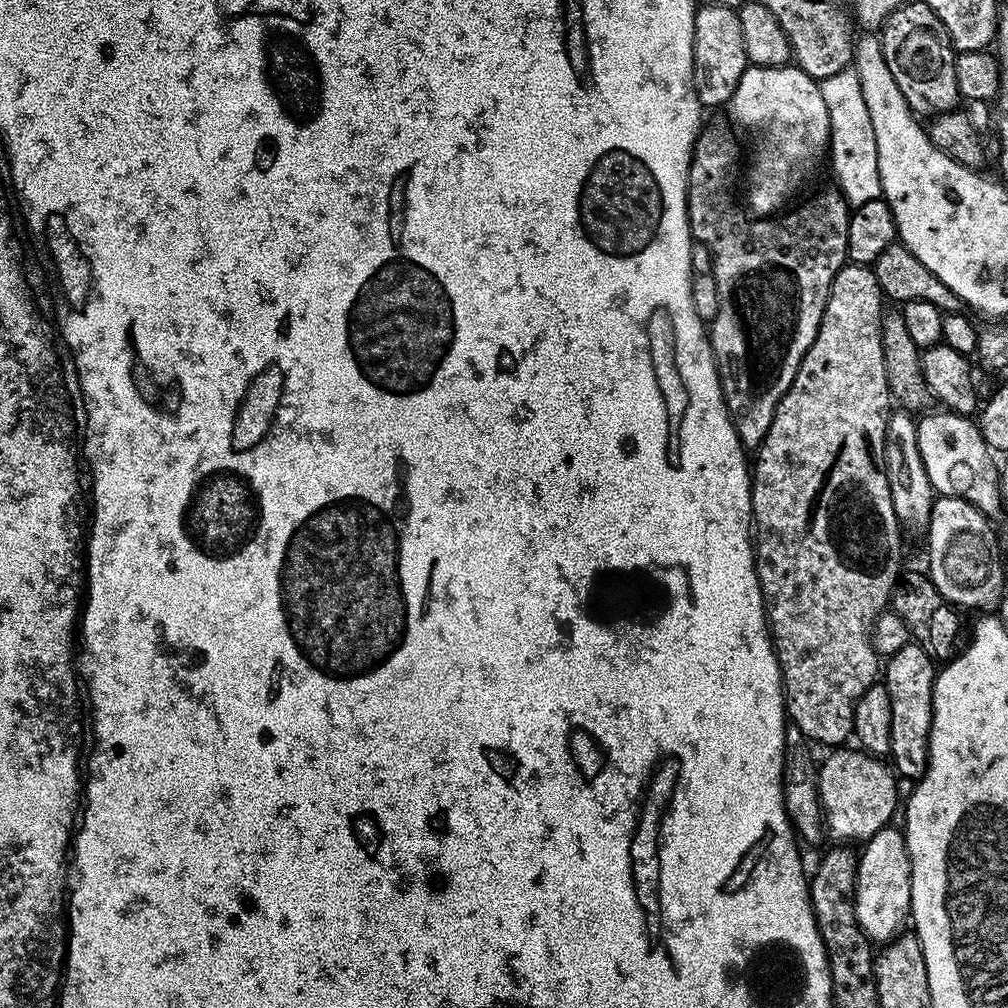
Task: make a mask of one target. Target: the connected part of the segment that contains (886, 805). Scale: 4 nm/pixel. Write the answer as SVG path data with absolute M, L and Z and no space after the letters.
M832 750L828 757L825 758L824 764L822 760L822 767L819 769L818 772L818 783L820 786L820 806L822 809L822 815L824 818L824 822L826 825L826 832L829 837L832 836L834 839L833 841L836 842L856 842L852 840L860 840L860 842L867 842L868 839L875 834L878 830L882 830L883 828L889 827L890 821L888 820L891 818L892 815L897 815L898 812L898 804L896 808L896 780L898 781L898 776L895 771L881 757L873 756L863 750L855 750L856 752L840 752L844 750Z

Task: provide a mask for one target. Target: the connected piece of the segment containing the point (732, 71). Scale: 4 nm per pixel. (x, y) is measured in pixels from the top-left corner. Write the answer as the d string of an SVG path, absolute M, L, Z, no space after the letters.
M710 2L697 7L694 18L694 50L692 51L692 81L701 105L705 109L727 105L742 74L750 66L746 46L742 42L742 26L735 8L714 6Z

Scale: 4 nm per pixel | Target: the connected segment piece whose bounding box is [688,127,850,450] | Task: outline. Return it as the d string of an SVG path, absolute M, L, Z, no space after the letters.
M705 127L700 135L696 137L696 147L692 150L692 164L688 167L688 225L692 231L692 239L697 245L705 244L712 251L712 268L710 275L716 280L716 296L720 300L720 305L716 311L716 317L710 321L708 328L708 341L712 344L712 353L716 359L716 369L723 381L724 399L728 402L728 411L732 414L732 423L735 424L737 432L740 434L740 442L745 449L756 450L764 443L764 435L770 430L774 410L778 402L790 390L794 378L798 374L798 366L802 358L814 346L814 338L820 329L822 314L826 310L826 302L830 294L830 286L838 274L838 270L844 267L848 260L846 250L846 234L848 233L848 217L850 215L850 205L844 198L844 193L839 187L824 188L821 192L813 194L809 200L804 200L793 212L785 211L783 214L773 215L771 218L747 218L740 213L740 208L736 205L736 196L732 193L732 187L736 184L736 167L740 164L740 148L736 145L736 140L724 128Z

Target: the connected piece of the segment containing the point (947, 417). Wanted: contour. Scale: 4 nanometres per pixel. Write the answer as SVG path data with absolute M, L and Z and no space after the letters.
M929 411L924 414L929 416L921 415L916 420L918 450L933 492L941 496L960 496L985 514L993 514L1002 503L1000 473L997 461L992 461L988 443L982 438L979 423L957 412L939 411Z

